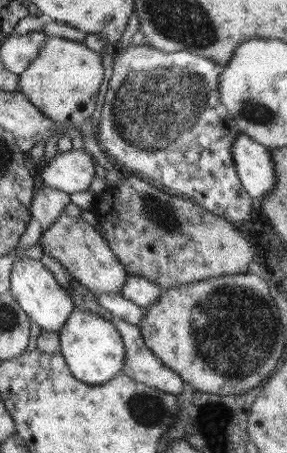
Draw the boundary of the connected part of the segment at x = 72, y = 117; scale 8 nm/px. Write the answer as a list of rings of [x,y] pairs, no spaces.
[[[56,36],[48,38],[40,55],[18,75],[20,83],[16,91],[24,93],[40,112],[54,120],[54,124],[80,130],[84,149],[108,172],[114,167],[114,161],[107,152],[100,150],[99,141],[92,135],[92,115],[104,77],[101,54],[80,42]]]

